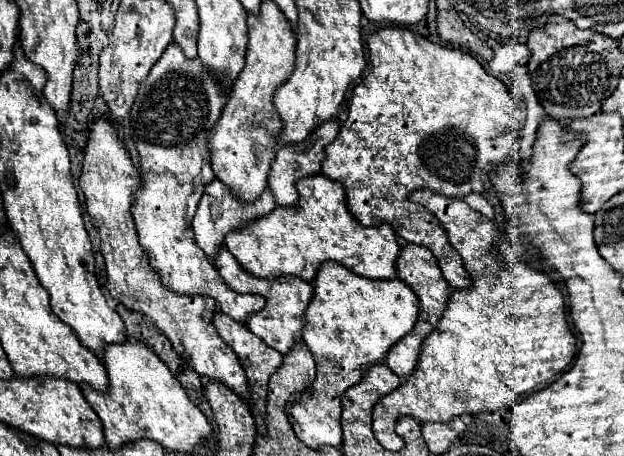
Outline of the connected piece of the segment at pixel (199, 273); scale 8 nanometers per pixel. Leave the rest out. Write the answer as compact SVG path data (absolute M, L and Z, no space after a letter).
M175 43L165 49L161 59L141 81L133 109L129 111L133 139L139 151L141 177L141 187L133 195L131 213L139 243L147 251L151 267L161 275L167 287L177 293L213 297L221 313L245 323L249 313L265 307L265 297L251 293L241 295L229 289L215 265L195 245L191 229L191 219L203 195L203 187L215 177L205 135L219 121L231 93L231 87L223 87L217 81L219 79L199 57L187 59Z

